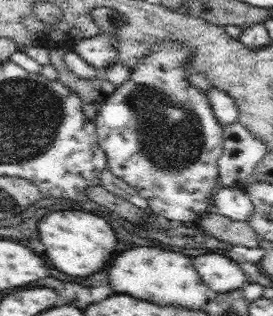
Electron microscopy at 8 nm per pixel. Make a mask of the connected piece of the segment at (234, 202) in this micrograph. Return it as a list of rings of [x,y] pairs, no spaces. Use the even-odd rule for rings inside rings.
[[[217,187],[211,202],[211,210],[236,221],[247,221],[253,215],[252,200],[243,188]]]

